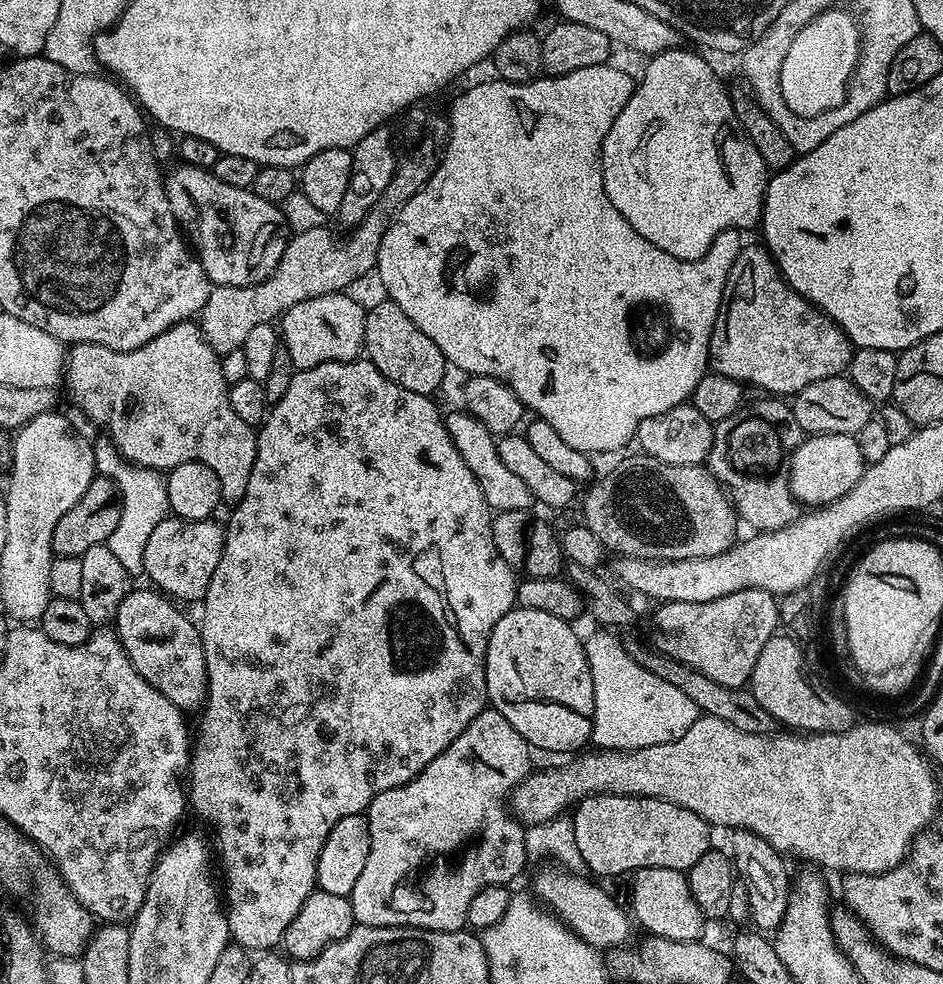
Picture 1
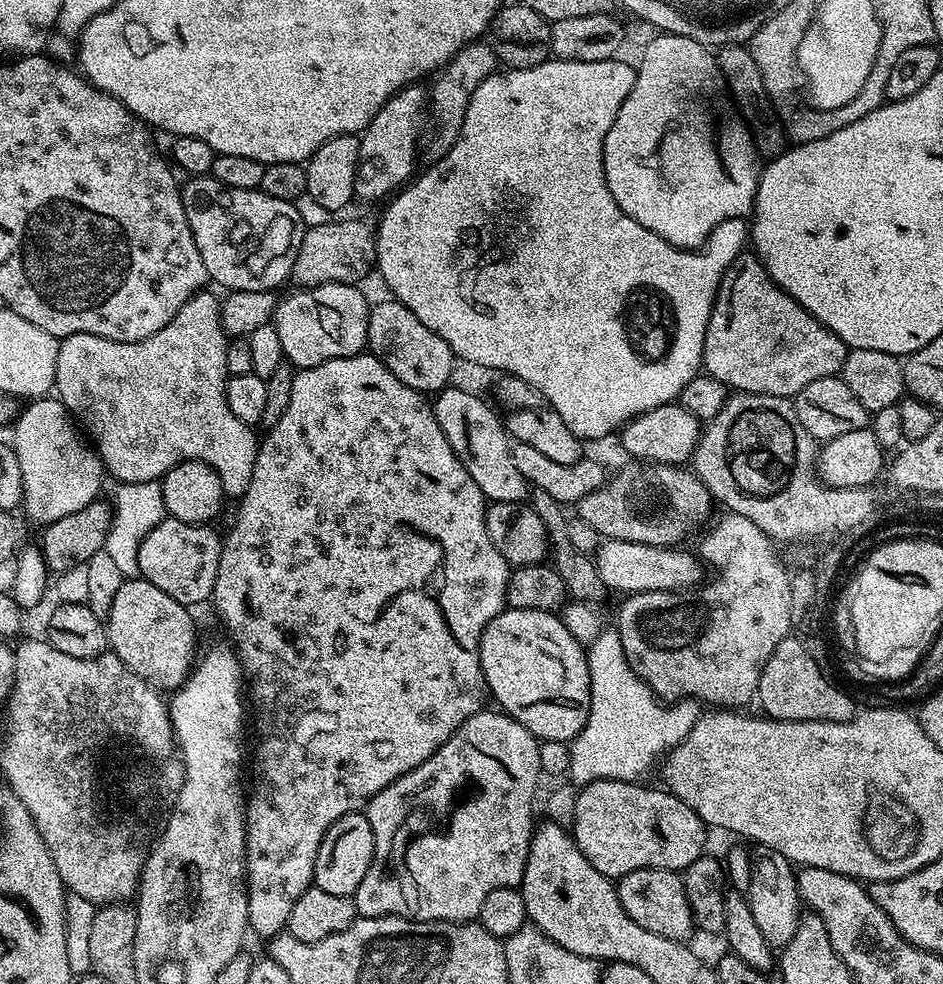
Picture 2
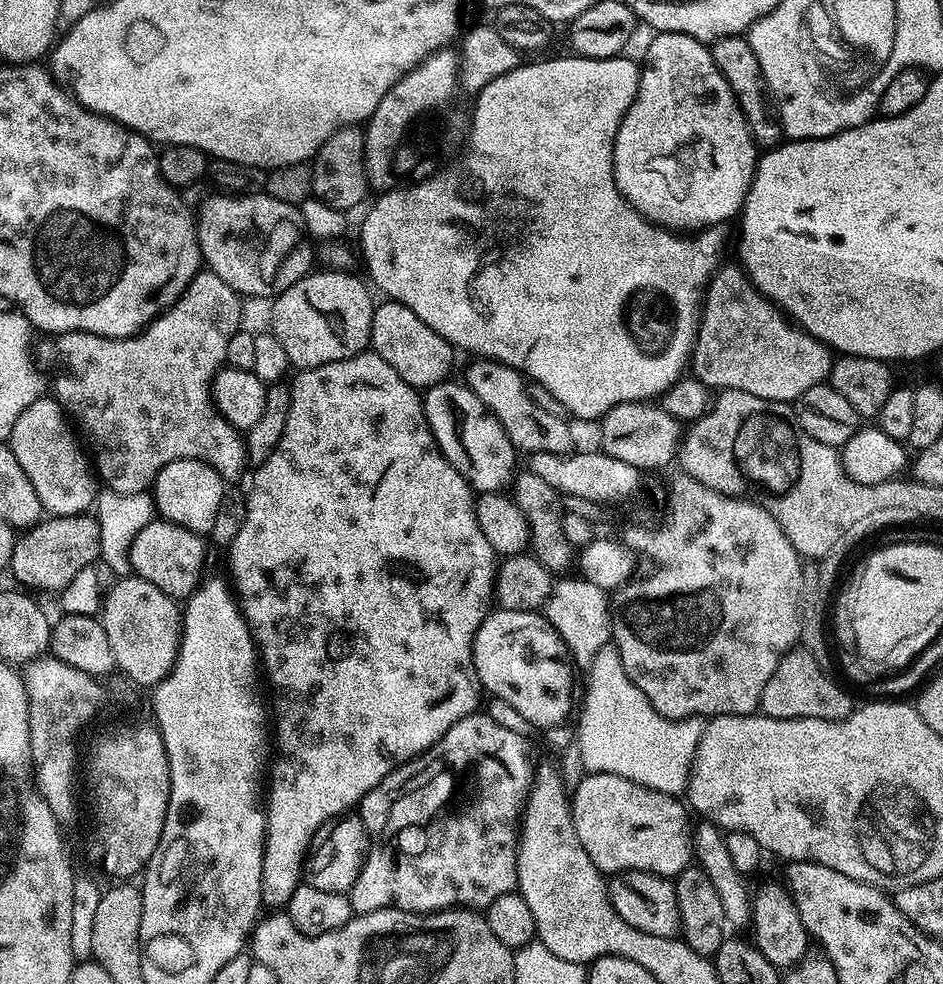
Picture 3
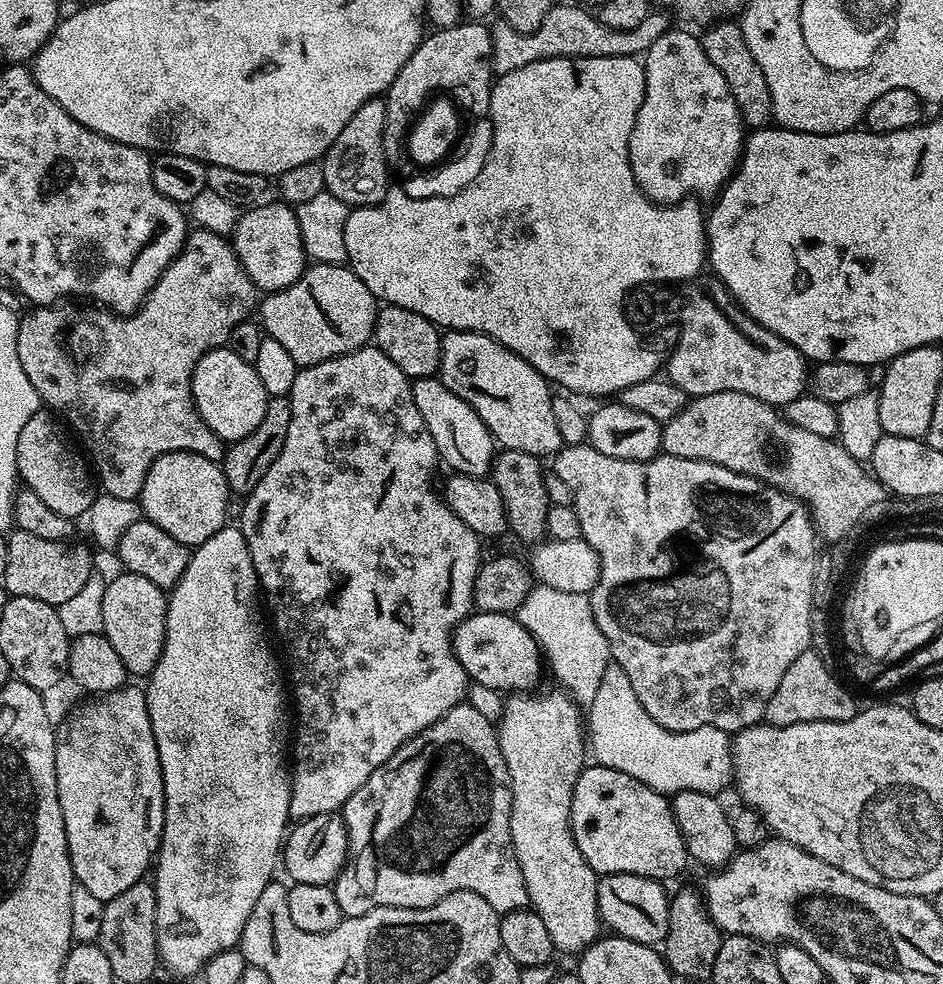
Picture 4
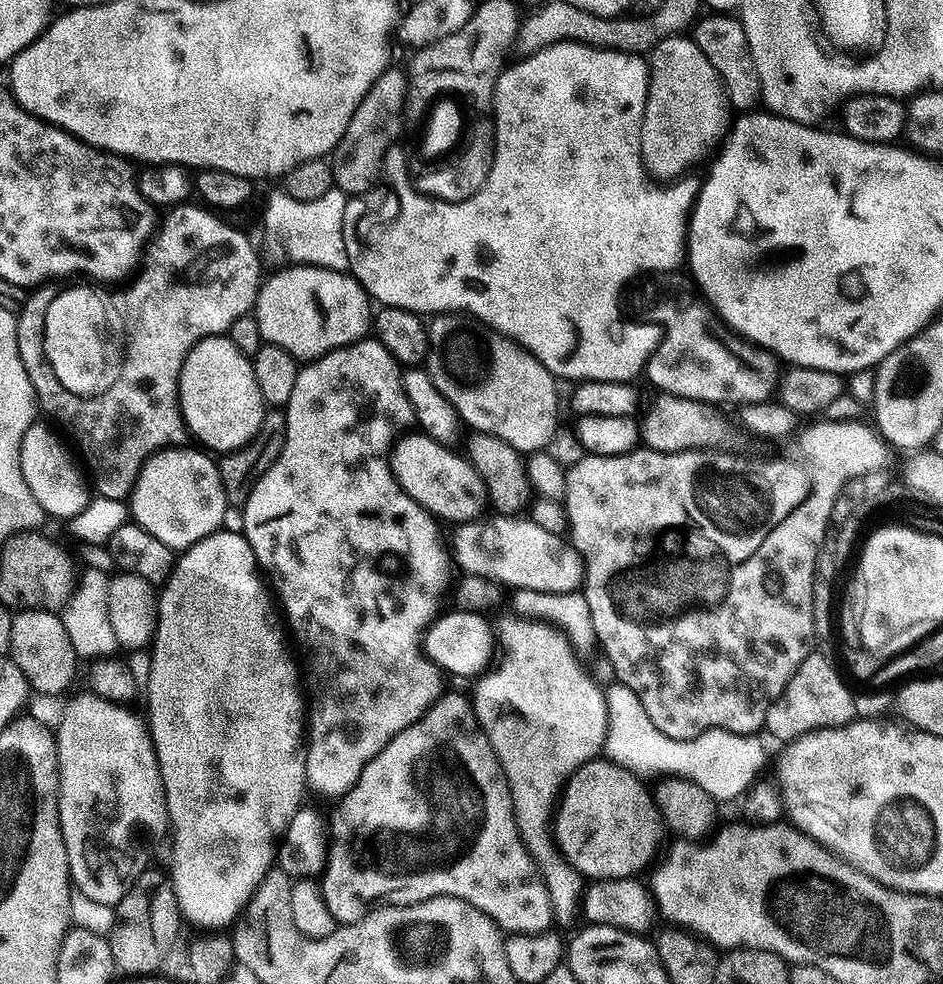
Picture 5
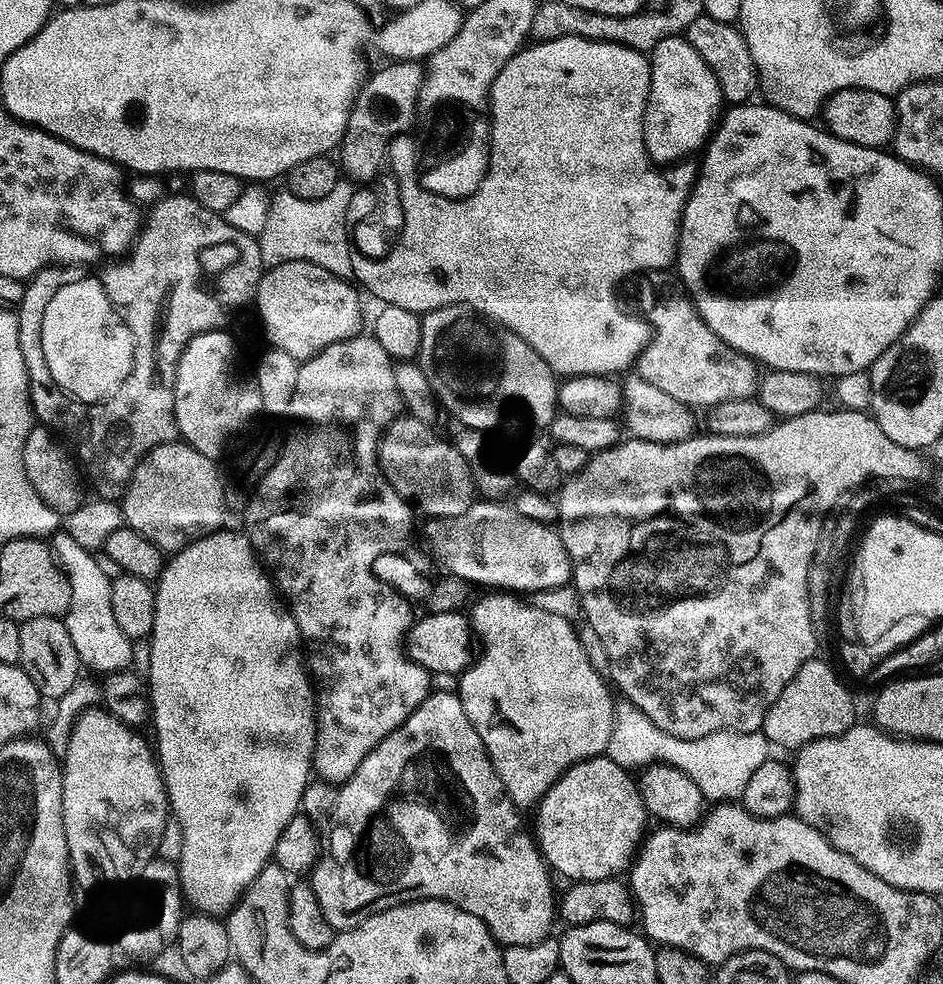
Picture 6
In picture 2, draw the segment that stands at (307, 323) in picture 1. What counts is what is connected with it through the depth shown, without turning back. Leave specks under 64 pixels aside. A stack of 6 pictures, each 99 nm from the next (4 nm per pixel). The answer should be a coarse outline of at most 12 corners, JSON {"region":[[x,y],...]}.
{"region":[[355,284],[301,287],[277,303],[299,370],[359,356],[370,300]]}

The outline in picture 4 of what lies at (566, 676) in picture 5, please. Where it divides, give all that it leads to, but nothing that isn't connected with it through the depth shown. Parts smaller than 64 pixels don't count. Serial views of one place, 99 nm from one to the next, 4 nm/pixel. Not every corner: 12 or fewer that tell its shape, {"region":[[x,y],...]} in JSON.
{"region":[[568,692],[498,720],[510,838],[557,953],[602,935],[572,833],[586,720]]}

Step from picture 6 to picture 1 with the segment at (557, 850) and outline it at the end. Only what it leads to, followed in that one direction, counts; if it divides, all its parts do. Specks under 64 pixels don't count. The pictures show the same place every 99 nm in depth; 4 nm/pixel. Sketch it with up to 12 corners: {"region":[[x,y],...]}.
{"region":[[587,796],[570,819],[583,867],[687,873],[713,829],[657,796]]}

